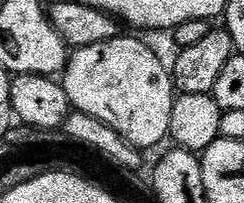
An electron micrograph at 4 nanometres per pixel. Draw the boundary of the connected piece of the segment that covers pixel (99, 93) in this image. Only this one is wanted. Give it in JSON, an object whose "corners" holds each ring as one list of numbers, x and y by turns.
{"corners":[[125,38,108,39,99,45,76,48,68,56,63,72,65,92,76,110,95,117,95,121,103,121,103,125,115,129,115,133,124,142,138,149,157,147,164,139,170,138,169,126,175,98,173,76,170,68,161,64,160,57,147,44,140,43,137,39]]}

